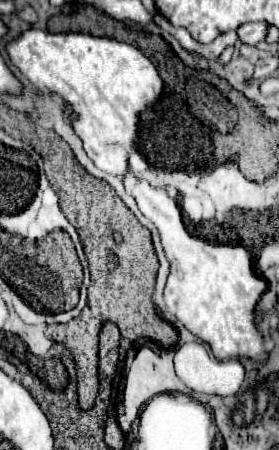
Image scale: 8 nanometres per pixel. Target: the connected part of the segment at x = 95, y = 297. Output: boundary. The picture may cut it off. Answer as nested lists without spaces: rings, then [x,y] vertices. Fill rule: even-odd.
[[[42,132],[40,138],[36,138],[36,146],[38,154],[44,158],[46,176],[54,192],[60,196],[60,208],[80,234],[80,242],[90,264],[92,282],[88,288],[88,306],[92,320],[88,326],[52,324],[46,328],[46,336],[50,340],[64,344],[72,352],[78,370],[80,408],[90,410],[98,394],[98,332],[104,322],[110,320],[120,328],[120,344],[128,350],[132,350],[138,340],[150,340],[162,348],[172,348],[178,342],[178,332],[158,316],[152,304],[158,258],[152,246],[150,230],[136,220],[136,216],[122,204],[106,182],[96,180],[78,164],[70,146],[54,132],[50,136]]]

